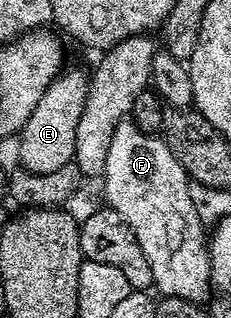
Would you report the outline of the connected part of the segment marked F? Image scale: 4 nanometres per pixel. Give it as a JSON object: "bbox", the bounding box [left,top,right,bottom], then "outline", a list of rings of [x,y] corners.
{"bbox":[103,119,214,302],"outline":[[[131,119],[121,121],[110,139],[110,151],[106,151],[103,181],[107,204],[126,219],[146,254],[155,292],[160,297],[207,302],[208,292],[214,289],[210,241],[190,199],[188,172],[174,159],[163,136],[142,132]]]}

